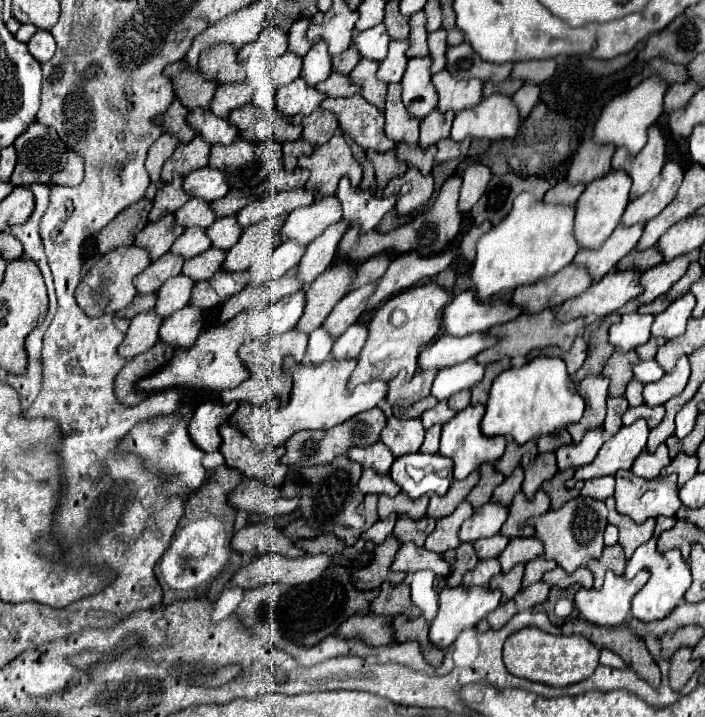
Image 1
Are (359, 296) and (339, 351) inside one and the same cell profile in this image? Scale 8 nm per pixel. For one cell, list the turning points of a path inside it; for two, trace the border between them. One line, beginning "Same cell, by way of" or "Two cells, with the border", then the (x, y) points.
Two cells, with the border (337, 338), (340, 337), (344, 332), (346, 332), (346, 330), (350, 326), (352, 326), (352, 324), (356, 323)

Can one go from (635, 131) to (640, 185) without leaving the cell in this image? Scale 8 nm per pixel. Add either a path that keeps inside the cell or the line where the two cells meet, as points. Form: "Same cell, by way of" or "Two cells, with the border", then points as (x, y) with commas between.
Two cells, with the border (616, 148), (623, 147), (633, 158), (647, 144), (649, 129), (657, 124)

